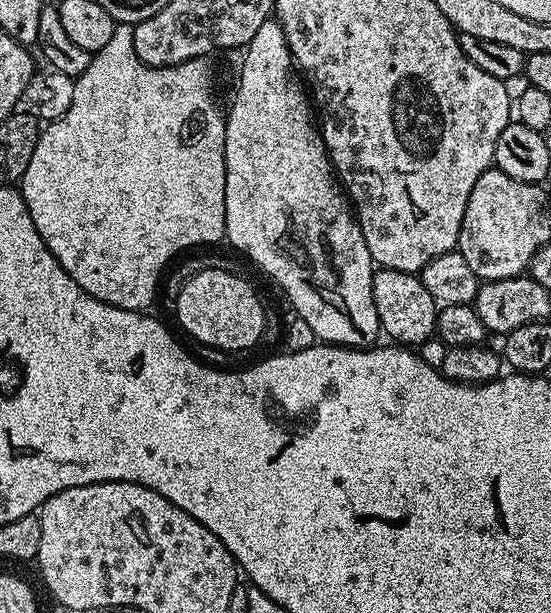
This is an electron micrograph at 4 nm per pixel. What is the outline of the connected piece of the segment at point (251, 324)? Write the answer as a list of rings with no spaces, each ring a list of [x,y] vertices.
[[[217,267],[195,272],[182,285],[177,295],[177,319],[191,338],[221,351],[245,351],[255,346],[265,331],[265,311],[256,289],[247,280]]]

